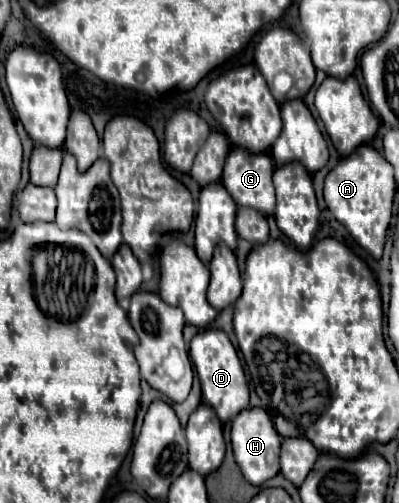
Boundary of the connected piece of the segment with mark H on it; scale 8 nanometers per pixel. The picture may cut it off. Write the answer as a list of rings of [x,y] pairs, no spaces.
[[[245,409],[233,419],[231,427],[231,445],[235,453],[235,461],[243,473],[243,477],[259,487],[267,479],[275,477],[279,473],[279,447],[281,447],[281,437],[273,429],[273,423],[269,421],[269,415],[263,409]]]

